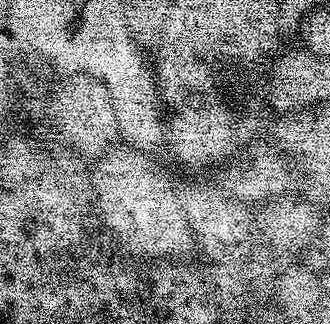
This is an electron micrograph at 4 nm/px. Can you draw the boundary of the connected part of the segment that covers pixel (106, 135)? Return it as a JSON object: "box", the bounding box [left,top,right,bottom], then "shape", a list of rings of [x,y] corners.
{"box":[50,76,122,164],"shape":[[[78,76],[59,83],[51,95],[52,110],[50,117],[54,128],[62,132],[62,140],[82,156],[82,160],[98,164],[121,149],[122,135],[118,128],[118,112],[114,112],[114,100],[102,80],[94,80],[94,76]]]}

